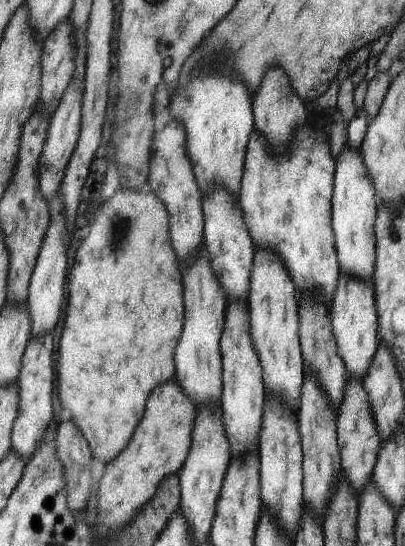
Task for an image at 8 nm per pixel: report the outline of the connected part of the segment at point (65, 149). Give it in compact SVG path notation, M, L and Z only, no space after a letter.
M71 79L57 109L51 115L48 137L44 145L44 153L40 159L40 189L44 193L47 203L59 192L69 160L72 159L73 152L76 151L79 143L84 111L84 91L85 81Z

